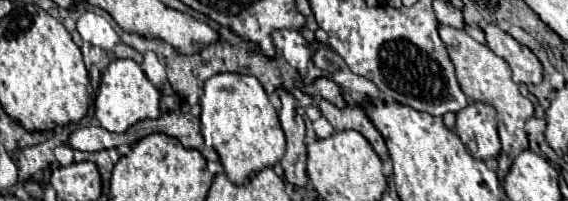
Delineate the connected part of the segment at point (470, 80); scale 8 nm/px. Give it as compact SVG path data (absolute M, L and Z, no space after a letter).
M441 26L439 34L441 34L441 40L447 44L451 62L455 64L461 90L467 96L471 96L475 102L491 104L495 108L495 112L497 112L499 138L501 138L501 144L503 144L501 156L497 160L499 162L497 176L499 176L499 182L503 182L503 178L509 172L509 164L513 164L513 158L517 158L523 150L529 148L525 122L529 120L529 116L533 116L533 104L531 104L531 100L521 96L517 84L511 80L509 64L503 58L499 58L497 54L493 54L487 46L475 42L465 30L455 30L451 26Z

